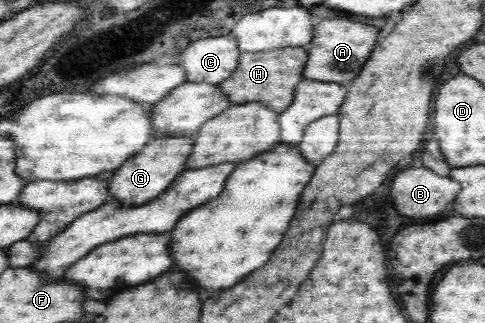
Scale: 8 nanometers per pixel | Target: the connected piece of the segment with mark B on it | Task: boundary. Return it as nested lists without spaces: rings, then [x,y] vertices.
[[[405,168],[395,174],[389,194],[397,212],[405,216],[431,216],[443,212],[460,190],[458,182],[427,168]]]

